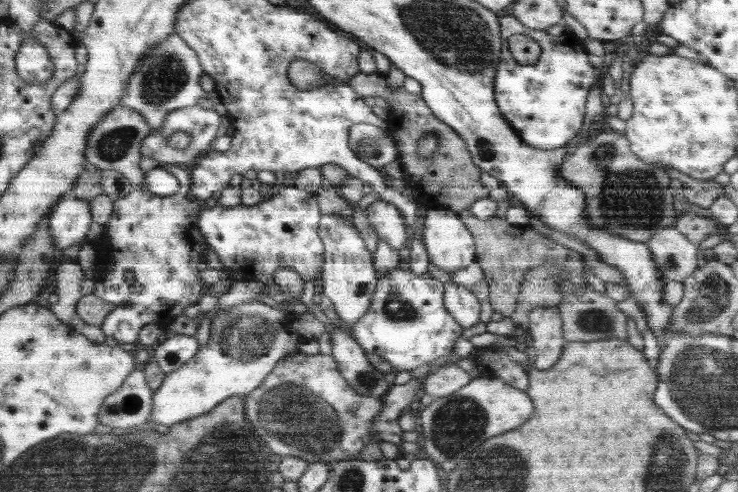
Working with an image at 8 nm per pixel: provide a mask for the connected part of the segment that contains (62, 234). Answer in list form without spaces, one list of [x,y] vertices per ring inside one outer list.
[[[75,195],[65,198],[52,214],[52,236],[56,239],[57,249],[63,253],[87,240],[92,228],[92,202]]]

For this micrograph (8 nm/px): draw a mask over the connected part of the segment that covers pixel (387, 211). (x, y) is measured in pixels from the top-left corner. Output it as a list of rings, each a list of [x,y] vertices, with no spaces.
[[[377,201],[366,209],[370,226],[376,232],[377,238],[385,240],[392,248],[397,251],[404,246],[408,240],[406,234],[406,224],[402,218],[402,212],[394,204]]]

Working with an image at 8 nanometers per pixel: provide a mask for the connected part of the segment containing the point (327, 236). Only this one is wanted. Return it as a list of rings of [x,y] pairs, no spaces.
[[[324,214],[320,226],[319,237],[323,238],[323,248],[326,250],[322,295],[330,299],[339,318],[347,323],[355,323],[368,312],[378,286],[373,254],[366,248],[353,222],[346,222],[342,216]]]

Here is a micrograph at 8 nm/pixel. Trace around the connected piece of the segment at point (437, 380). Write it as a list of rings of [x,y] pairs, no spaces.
[[[447,364],[441,369],[430,372],[424,379],[422,387],[424,393],[434,397],[434,399],[450,396],[467,386],[477,376],[472,376],[472,372],[466,372],[456,365]]]

